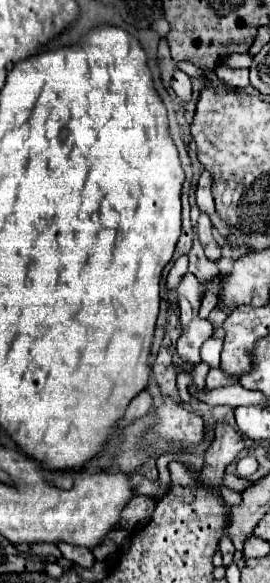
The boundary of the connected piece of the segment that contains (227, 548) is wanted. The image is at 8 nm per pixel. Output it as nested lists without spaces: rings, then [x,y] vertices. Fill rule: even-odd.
[[[227,531],[223,533],[223,537],[221,537],[221,541],[219,541],[219,551],[223,553],[223,563],[225,563],[225,565],[229,565],[229,563],[231,563],[231,559],[233,559],[235,547],[233,547],[233,543],[231,543],[231,539],[229,539],[229,533],[227,533]]]

